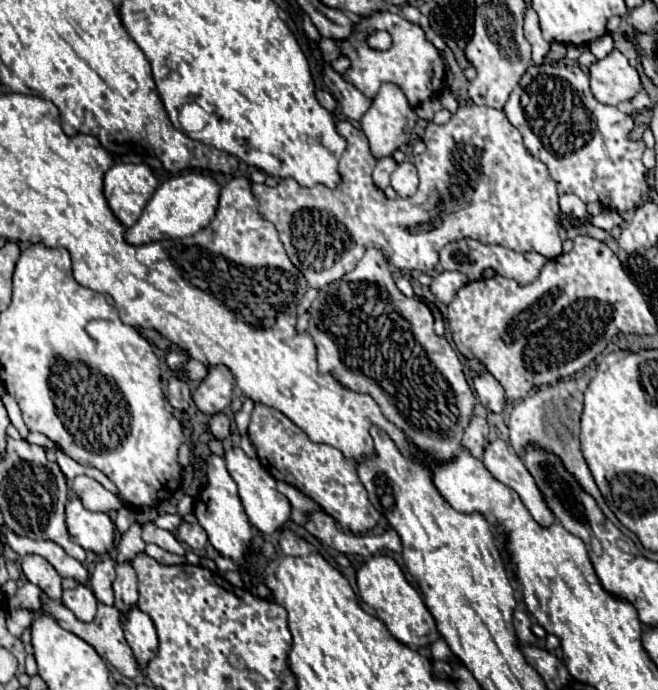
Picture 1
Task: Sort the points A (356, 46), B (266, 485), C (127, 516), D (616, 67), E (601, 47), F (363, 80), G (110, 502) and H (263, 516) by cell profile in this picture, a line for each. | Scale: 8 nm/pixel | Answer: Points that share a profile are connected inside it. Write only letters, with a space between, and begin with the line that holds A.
A F
B H
C
D
E
G

